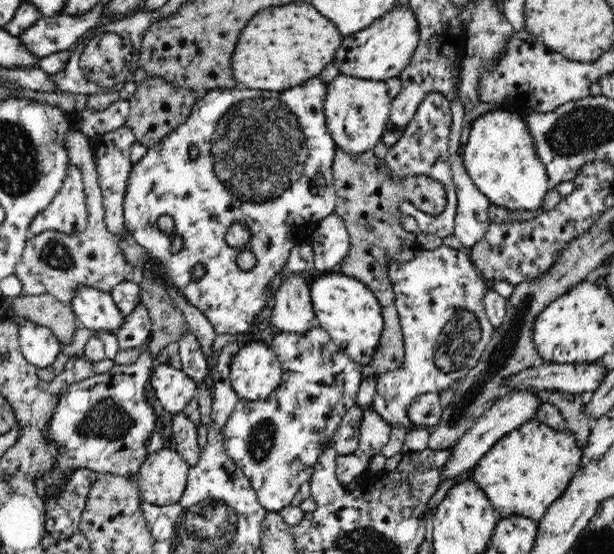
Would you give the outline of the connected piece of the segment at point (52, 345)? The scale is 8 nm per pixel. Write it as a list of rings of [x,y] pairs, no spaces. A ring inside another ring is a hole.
[[[18,319],[18,340],[26,361],[38,369],[50,367],[62,348],[49,328],[25,319]]]

